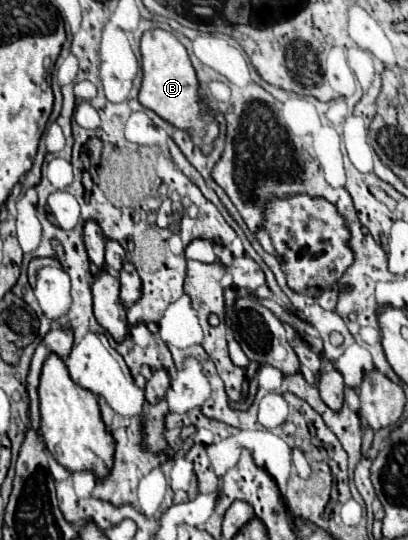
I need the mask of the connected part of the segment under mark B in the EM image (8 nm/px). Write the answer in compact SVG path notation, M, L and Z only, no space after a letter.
M162 28L146 30L140 40L140 56L142 56L142 88L140 88L140 104L144 108L154 110L160 118L166 122L184 128L190 132L196 146L202 148L204 154L212 150L212 140L218 136L218 126L214 124L212 116L200 104L198 94L198 78L190 64L190 58L186 54L186 48L180 44L180 40Z

